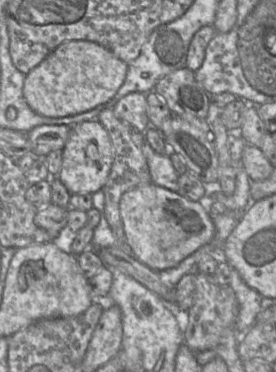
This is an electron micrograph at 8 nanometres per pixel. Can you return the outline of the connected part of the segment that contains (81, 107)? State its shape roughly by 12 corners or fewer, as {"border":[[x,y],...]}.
{"border":[[66,41],[26,75],[45,117],[109,101],[128,64],[98,43]]}

